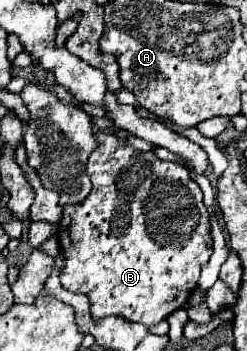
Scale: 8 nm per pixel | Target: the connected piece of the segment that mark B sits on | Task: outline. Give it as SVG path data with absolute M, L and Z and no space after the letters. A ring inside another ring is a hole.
M100 132L98 142L100 146L86 166L92 180L92 192L84 202L64 206L58 224L58 240L66 258L60 282L70 292L82 292L90 298L94 320L122 316L130 322L154 326L188 302L198 286L200 270L212 254L206 246L210 222L202 190L188 176L184 166L164 162L156 154L138 152L122 136Z

